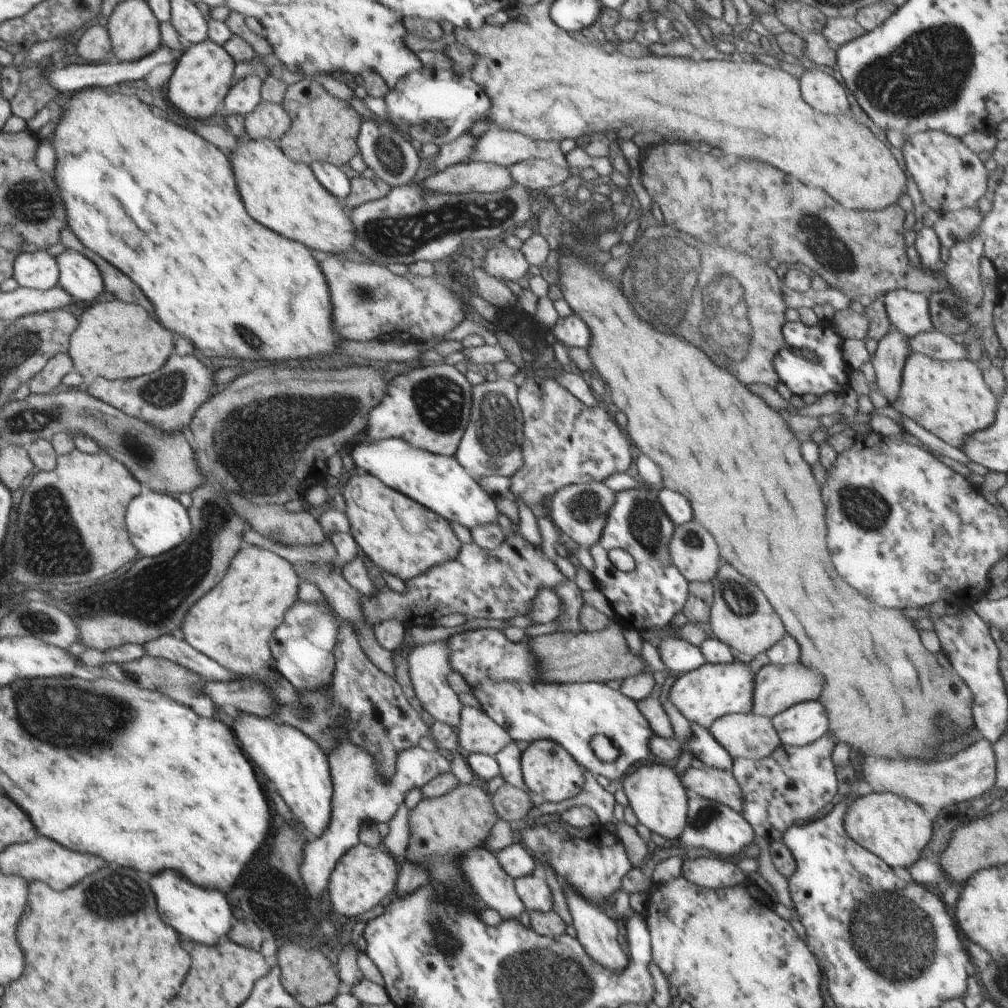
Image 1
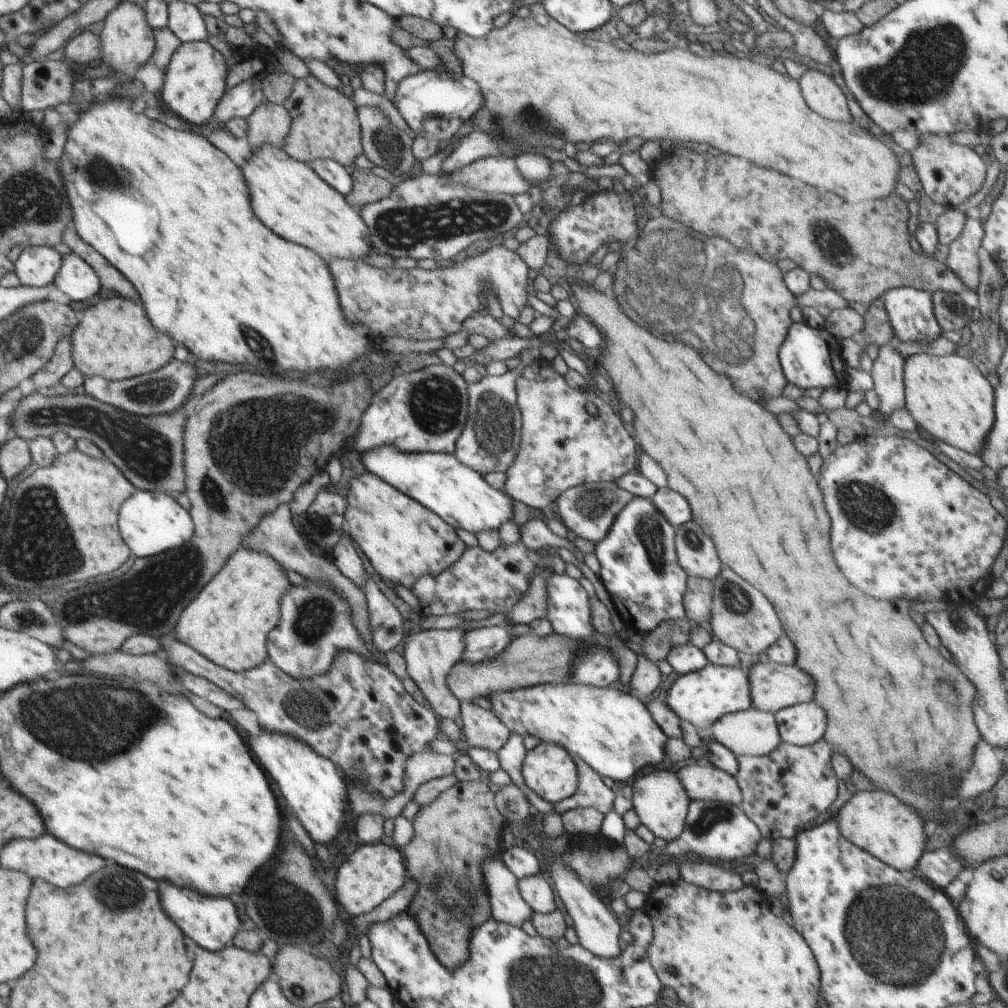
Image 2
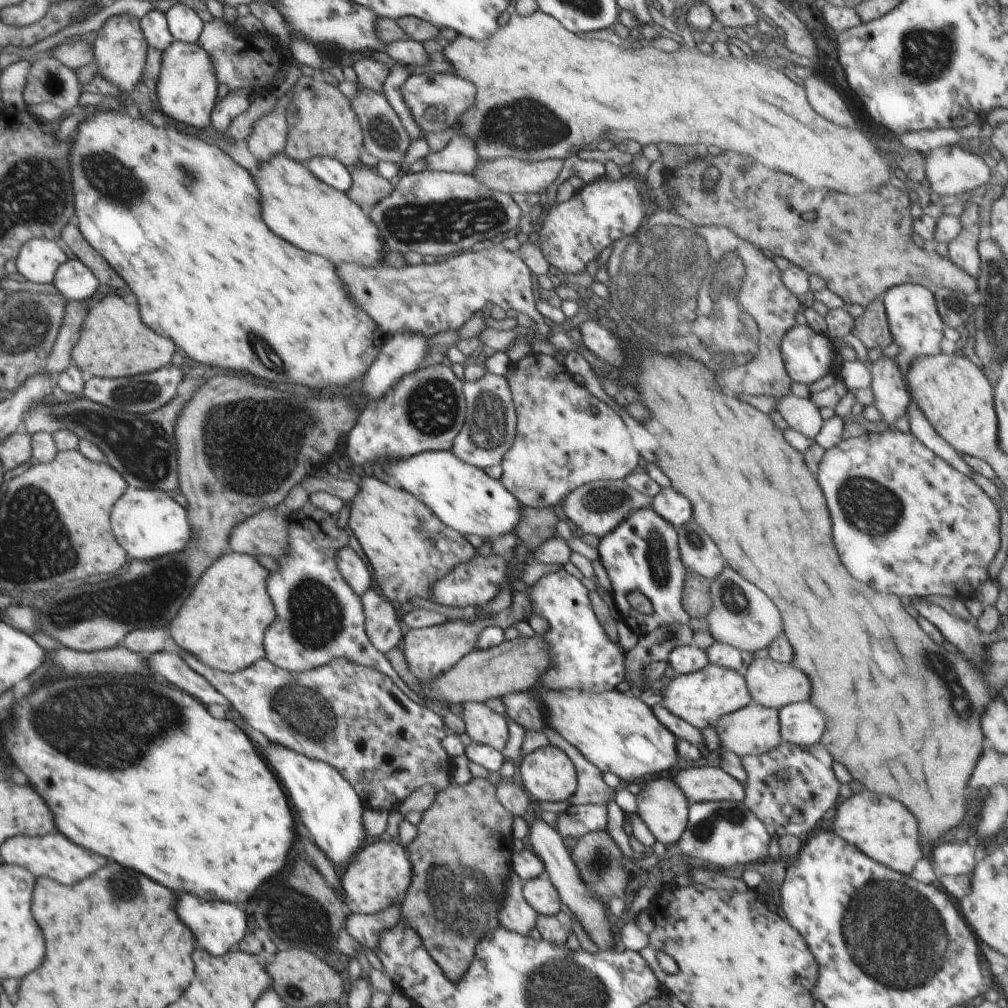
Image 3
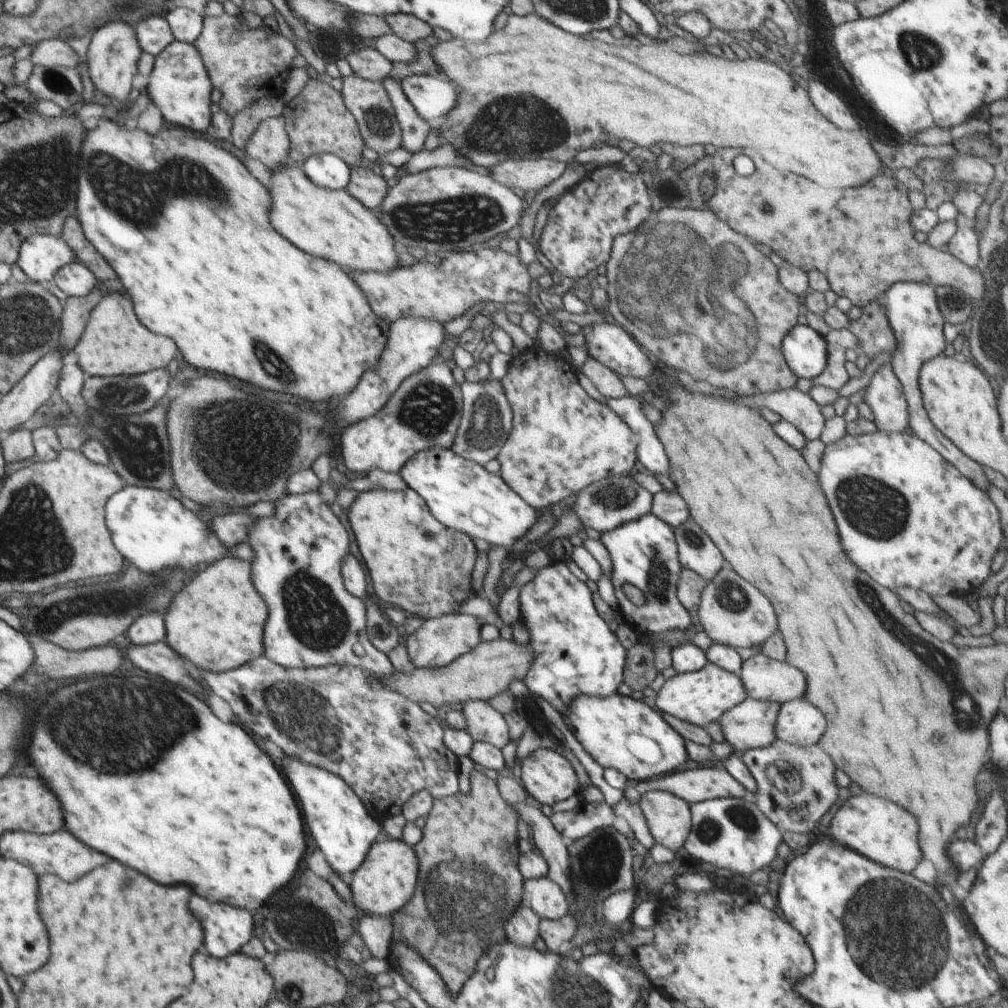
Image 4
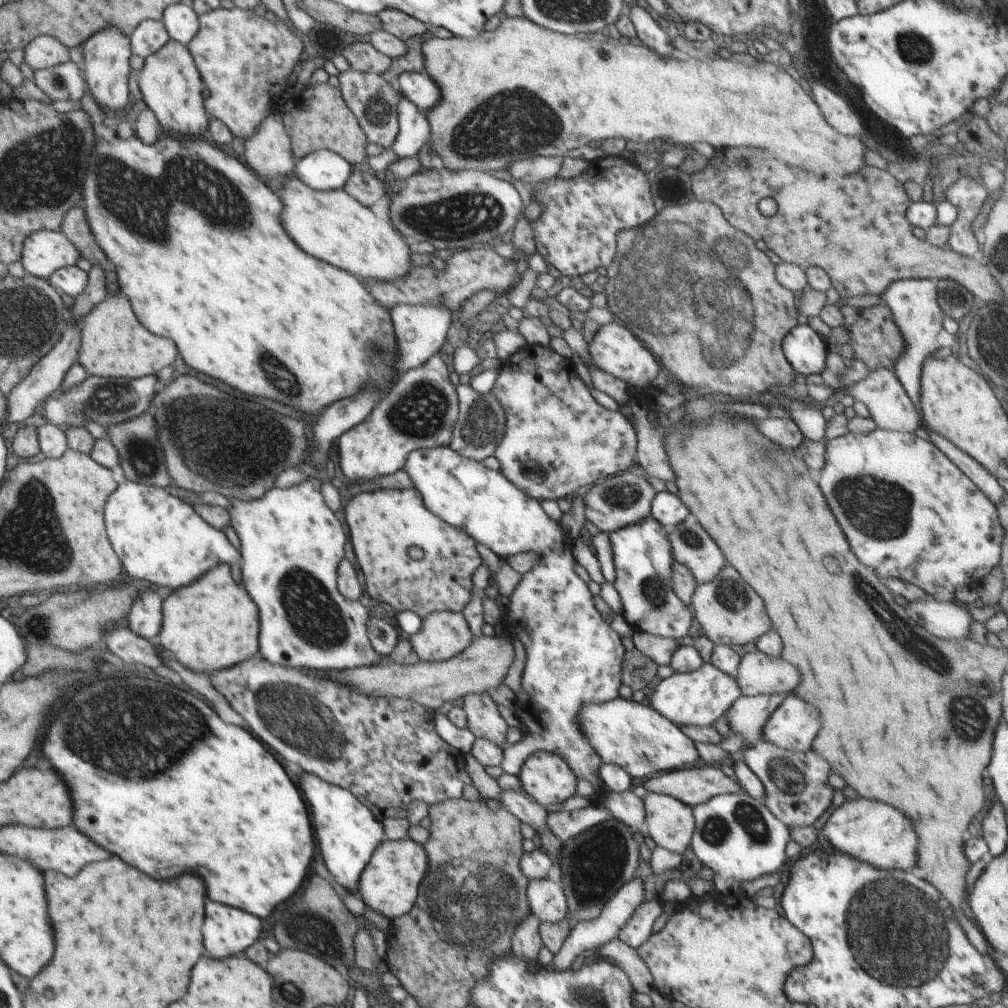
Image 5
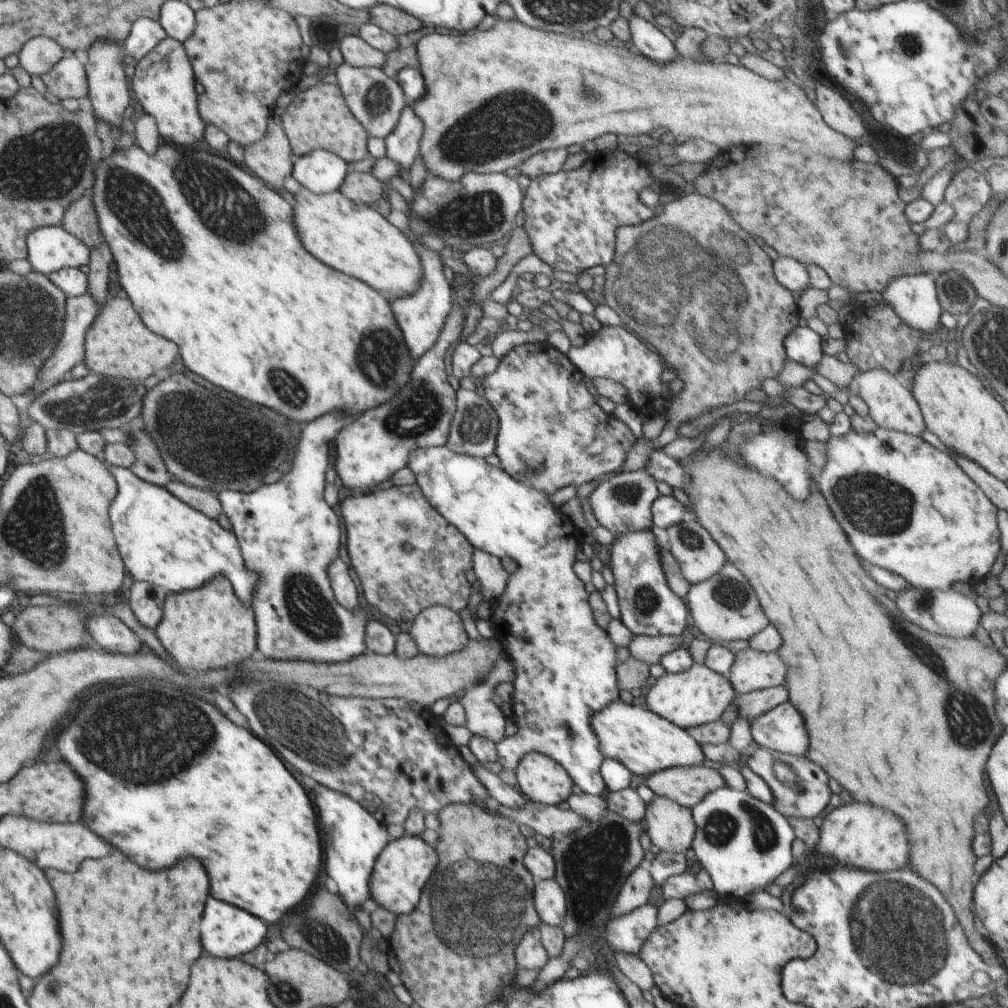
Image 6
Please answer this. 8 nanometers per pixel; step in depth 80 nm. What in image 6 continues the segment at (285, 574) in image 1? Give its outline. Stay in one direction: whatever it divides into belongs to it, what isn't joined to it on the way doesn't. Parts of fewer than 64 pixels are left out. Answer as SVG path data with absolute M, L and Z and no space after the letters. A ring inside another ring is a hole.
M222 576L197 589L168 592L155 635L180 669L195 674L224 670L226 665L238 666L258 651L253 607L241 601L232 584Z

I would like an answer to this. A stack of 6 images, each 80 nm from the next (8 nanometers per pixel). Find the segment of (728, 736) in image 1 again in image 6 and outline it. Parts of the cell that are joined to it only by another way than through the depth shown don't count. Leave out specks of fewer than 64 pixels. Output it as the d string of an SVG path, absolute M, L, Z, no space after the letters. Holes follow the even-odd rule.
M780 685L770 687L769 689L744 693L743 695L736 696L736 700L738 717L752 723L755 718L788 701L788 692L786 692L784 686Z

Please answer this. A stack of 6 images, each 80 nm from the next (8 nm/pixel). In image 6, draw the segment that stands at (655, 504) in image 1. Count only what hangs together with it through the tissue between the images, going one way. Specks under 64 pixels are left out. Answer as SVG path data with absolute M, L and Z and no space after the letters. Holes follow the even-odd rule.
M650 529L617 535L610 550L621 622L633 635L680 637L688 626L689 608L667 583L656 536Z

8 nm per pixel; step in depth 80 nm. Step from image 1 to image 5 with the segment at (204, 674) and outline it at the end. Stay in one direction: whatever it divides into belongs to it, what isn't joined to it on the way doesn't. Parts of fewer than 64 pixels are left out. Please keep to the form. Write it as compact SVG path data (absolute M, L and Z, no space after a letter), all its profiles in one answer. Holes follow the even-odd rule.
M256 655L240 664L231 666L229 669L220 669L210 674L212 686L214 686L230 703L230 706L246 720L246 728L262 741L262 743L266 744L266 746L270 746L270 750L274 750L274 758L278 758L278 762L282 762L282 766L286 766L285 770L294 780L299 778L304 771L308 771L309 773L318 775L321 779L326 779L326 782L344 787L346 790L352 791L358 797L358 800L361 800L361 803L367 806L379 820L385 817L406 817L405 813L408 804L410 804L413 799L422 799L432 805L446 799L462 797L464 784L472 784L471 774L465 769L465 756L446 743L438 733L436 733L433 718L428 715L428 710L425 706L400 697L382 697L357 693L356 691L346 689L344 685L341 685L340 681L328 676L328 673L317 673L315 669L305 670L273 665L260 655Z

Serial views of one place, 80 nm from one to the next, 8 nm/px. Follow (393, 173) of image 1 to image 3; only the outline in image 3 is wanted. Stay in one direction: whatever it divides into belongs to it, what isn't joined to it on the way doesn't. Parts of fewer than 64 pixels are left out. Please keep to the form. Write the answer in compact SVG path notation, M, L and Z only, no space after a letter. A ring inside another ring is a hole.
M361 87L361 92L356 98L350 99L354 112L358 115L363 130L363 145L367 152L376 156L378 160L394 162L401 165L406 150L410 148L411 138L400 117L390 106L383 92L376 92L366 87Z

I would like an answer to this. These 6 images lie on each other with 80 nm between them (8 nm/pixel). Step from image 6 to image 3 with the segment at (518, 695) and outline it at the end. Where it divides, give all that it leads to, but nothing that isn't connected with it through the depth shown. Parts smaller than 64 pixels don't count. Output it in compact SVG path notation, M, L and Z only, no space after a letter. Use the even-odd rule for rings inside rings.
M451 450L424 451L405 459L388 459L387 462L382 459L379 464L374 465L378 465L382 473L387 472L388 484L412 494L419 504L428 506L445 525L460 534L474 534L494 540L500 535L515 533L514 530L520 520L521 506L516 497L504 488L501 481L490 478L485 470L460 460ZM564 568L556 573L546 574L533 584L530 598L536 614L540 614L549 624L549 631L542 635L549 644L549 655L553 664L543 673L538 685L554 690L580 689L591 693L601 693L614 690L620 682L625 680L626 666L625 655L618 646L610 641L601 622L594 614L589 590L575 576L569 575Z

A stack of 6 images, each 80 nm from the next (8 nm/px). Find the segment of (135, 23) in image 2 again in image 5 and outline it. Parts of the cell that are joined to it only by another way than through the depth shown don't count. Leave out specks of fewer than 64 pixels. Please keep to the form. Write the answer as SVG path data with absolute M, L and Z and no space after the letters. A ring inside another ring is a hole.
M106 27L94 33L83 43L85 69L82 70L98 105L104 105L112 110L122 111L130 100L129 77L131 76L130 56L133 54L130 36L118 27Z

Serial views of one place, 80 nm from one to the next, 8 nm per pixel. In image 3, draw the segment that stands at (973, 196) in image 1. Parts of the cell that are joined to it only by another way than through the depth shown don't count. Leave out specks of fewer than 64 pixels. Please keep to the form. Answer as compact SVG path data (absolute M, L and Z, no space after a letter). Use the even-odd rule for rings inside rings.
M948 144L940 148L928 151L925 158L925 172L928 178L929 189L938 196L947 199L949 196L960 196L966 192L972 192L990 180L989 164L974 151L965 151L960 145Z

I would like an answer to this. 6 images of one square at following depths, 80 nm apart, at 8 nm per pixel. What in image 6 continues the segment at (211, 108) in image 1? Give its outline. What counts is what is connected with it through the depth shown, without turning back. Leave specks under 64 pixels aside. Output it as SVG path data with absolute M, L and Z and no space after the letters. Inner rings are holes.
M167 36L134 69L133 90L145 112L155 118L162 140L184 148L200 142L206 124L199 113L196 76L183 43Z

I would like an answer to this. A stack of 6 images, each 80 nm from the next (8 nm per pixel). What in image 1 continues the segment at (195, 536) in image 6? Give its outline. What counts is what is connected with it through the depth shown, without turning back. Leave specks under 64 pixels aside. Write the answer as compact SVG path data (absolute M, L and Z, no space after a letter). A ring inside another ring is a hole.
M144 490L134 497L126 509L125 518L130 540L144 557L155 557L171 551L188 539L192 530L187 508L178 498L156 491Z

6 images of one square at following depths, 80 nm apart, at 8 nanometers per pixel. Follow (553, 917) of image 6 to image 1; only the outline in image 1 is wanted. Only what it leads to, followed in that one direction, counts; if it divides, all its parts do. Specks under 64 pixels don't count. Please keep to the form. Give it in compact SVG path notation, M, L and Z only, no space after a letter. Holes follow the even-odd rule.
M528 875L515 878L514 882L517 895L528 912L552 911L552 892L545 880Z

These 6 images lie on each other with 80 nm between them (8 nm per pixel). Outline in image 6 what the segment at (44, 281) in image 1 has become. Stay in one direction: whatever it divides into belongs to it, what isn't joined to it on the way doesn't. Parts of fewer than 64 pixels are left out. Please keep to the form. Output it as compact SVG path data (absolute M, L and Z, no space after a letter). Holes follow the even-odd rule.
M62 226L40 227L33 230L27 237L27 260L32 265L32 271L48 276L51 272L63 268L79 267L88 264L90 248L74 235L67 233Z

